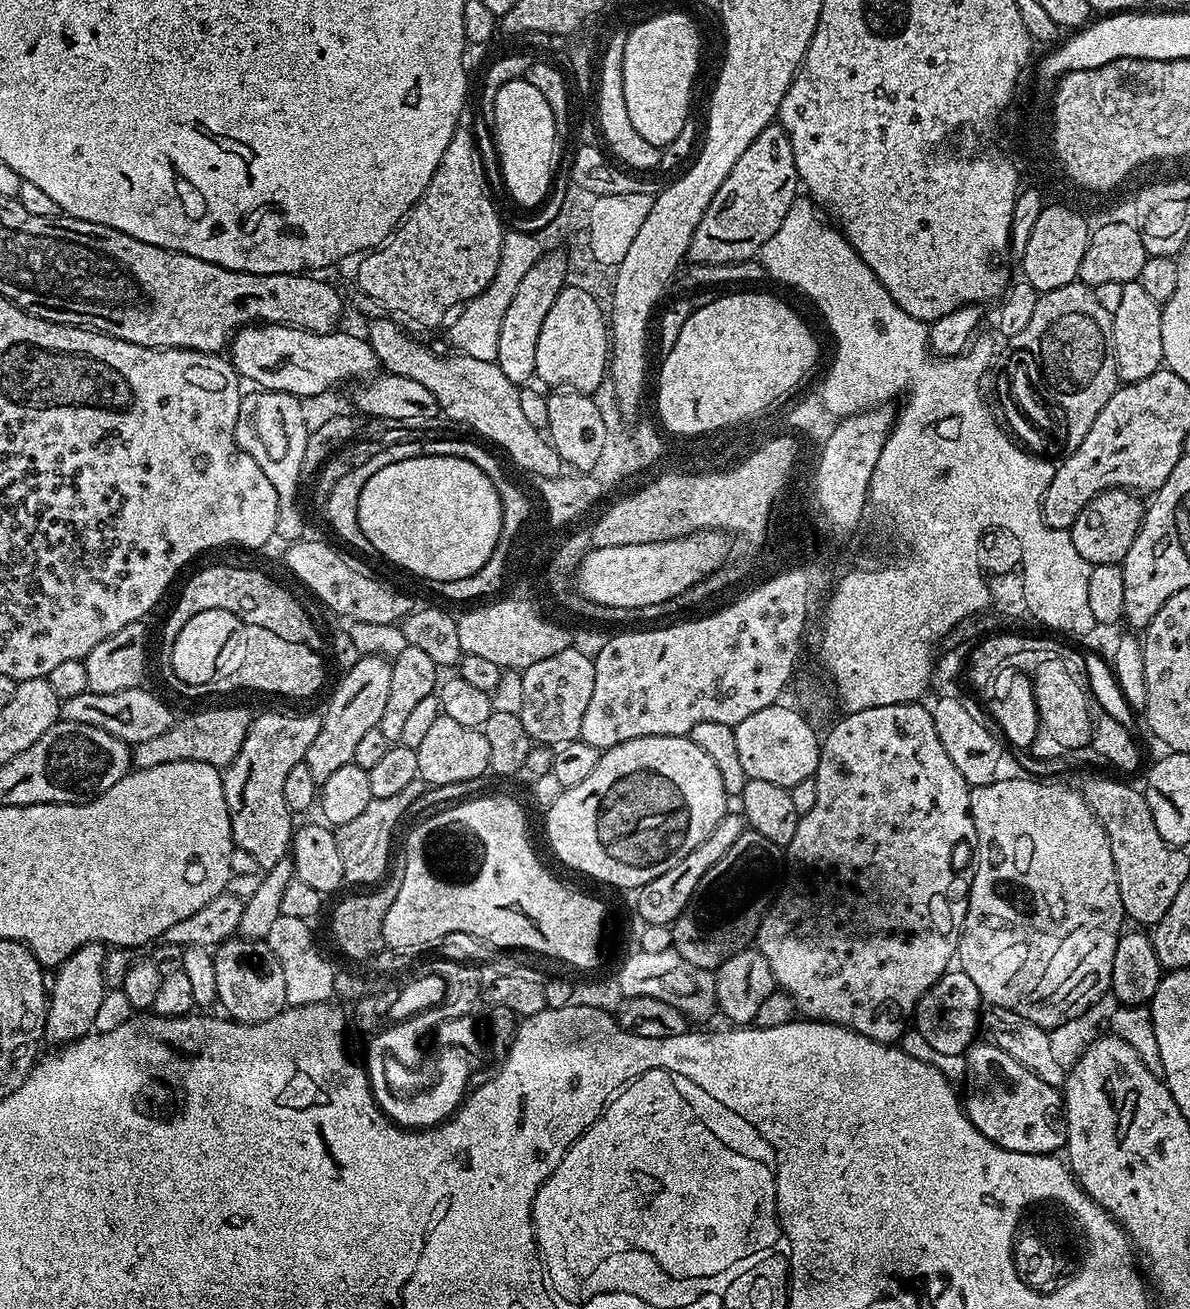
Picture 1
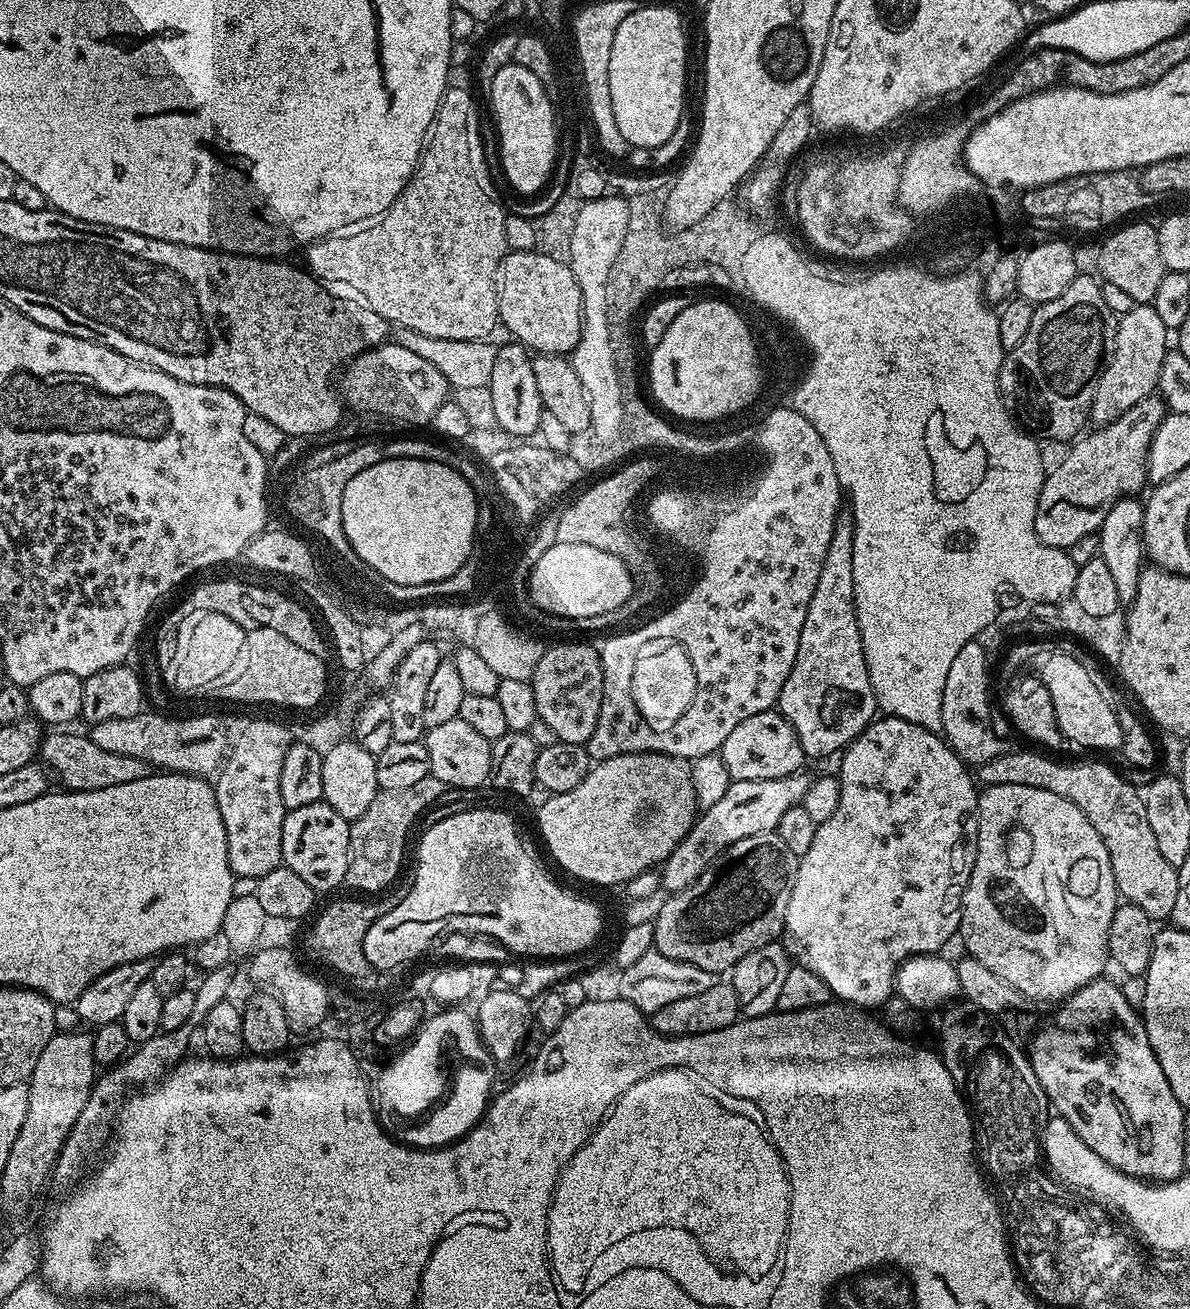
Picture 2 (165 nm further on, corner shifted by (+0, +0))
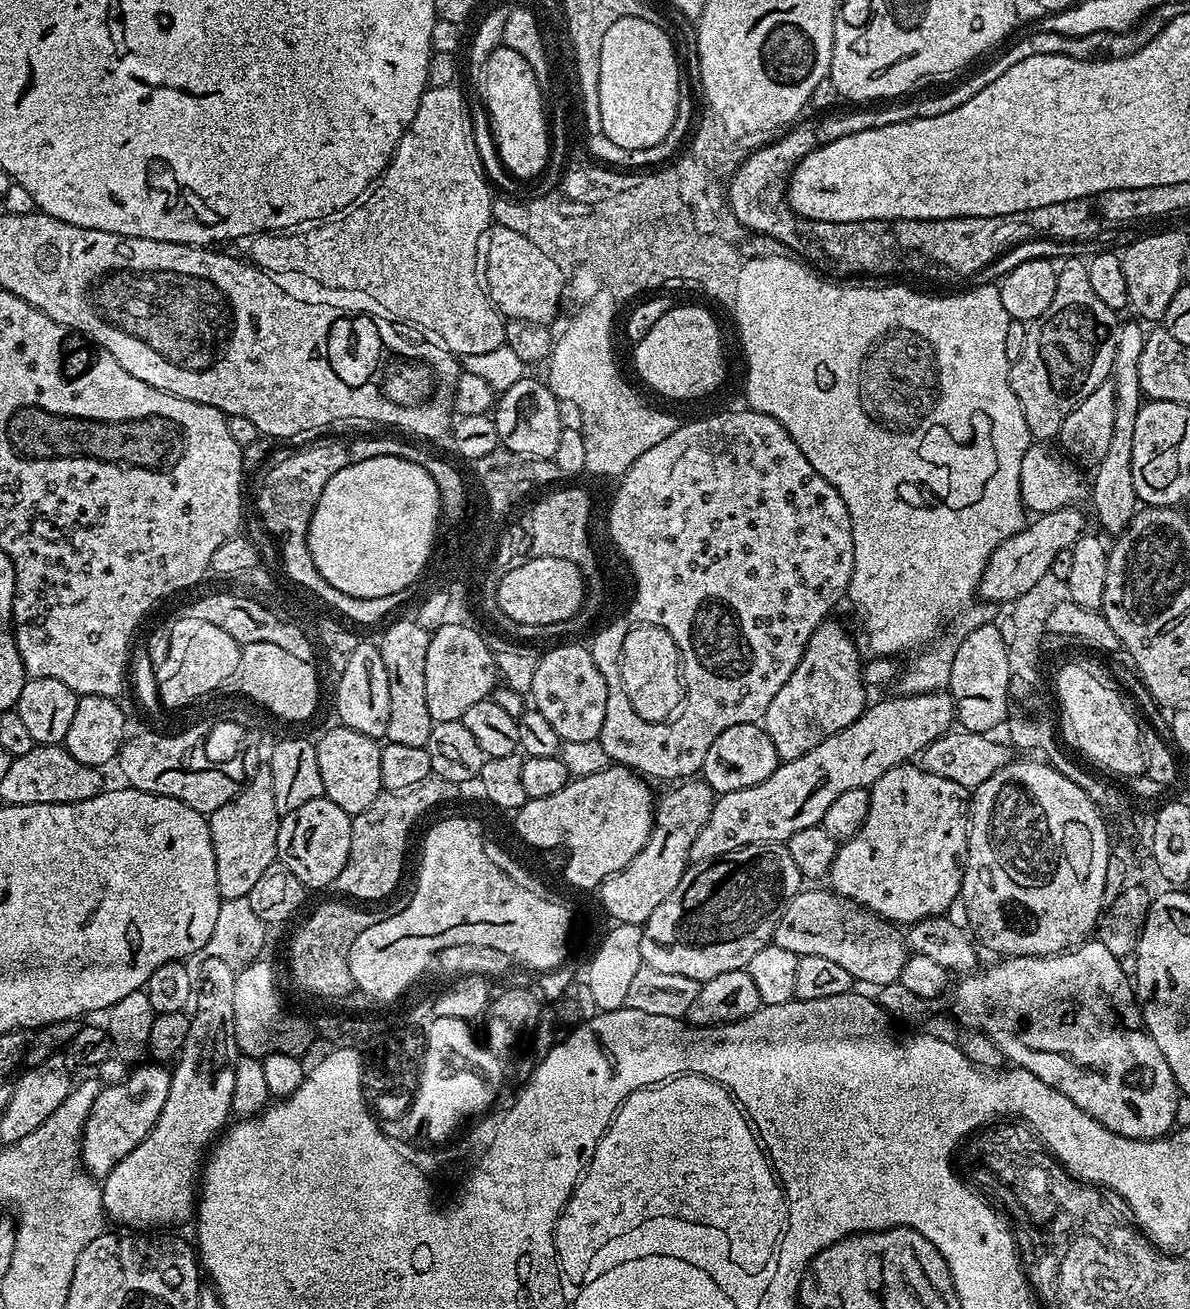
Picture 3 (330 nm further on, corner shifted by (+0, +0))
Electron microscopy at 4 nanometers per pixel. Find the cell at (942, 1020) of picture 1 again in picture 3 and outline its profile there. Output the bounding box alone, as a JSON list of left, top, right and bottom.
[773,889,910,986]

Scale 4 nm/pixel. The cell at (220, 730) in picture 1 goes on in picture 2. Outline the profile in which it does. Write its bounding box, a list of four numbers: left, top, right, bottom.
[39,730,150,792]

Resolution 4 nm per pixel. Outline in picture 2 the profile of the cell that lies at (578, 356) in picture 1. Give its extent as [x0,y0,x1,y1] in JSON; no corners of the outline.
[498,250,584,354]

